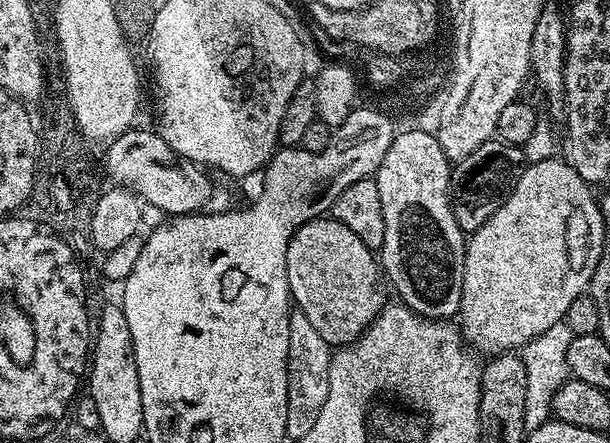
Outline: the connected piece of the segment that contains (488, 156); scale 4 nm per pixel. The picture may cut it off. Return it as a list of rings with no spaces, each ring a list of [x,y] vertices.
[[[494,137],[486,145],[478,145],[470,157],[459,160],[451,168],[448,198],[452,200],[452,212],[462,230],[466,233],[478,230],[508,200],[525,166],[523,146]]]

